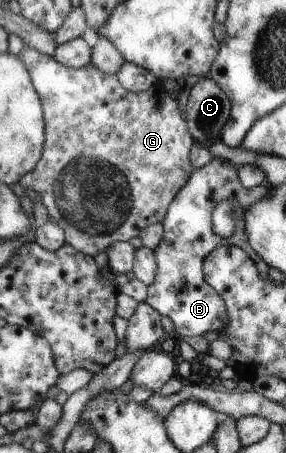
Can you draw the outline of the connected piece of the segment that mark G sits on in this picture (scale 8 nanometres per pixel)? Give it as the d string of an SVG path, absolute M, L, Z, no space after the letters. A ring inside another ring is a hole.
M25 46L16 56L21 58L32 77L33 85L41 97L41 104L45 107L46 119L45 151L42 153L37 166L20 180L20 184L26 189L30 188L38 192L41 202L49 212L49 216L64 230L66 243L80 252L95 257L100 251L110 248L114 243L127 242L134 236L140 236L142 230L146 227L164 222L165 216L168 214L168 208L181 192L180 188L184 187L186 182L189 182L188 178L192 176L190 146L195 140L192 140L192 136L190 136L190 132L184 124L184 116L178 108L178 98L173 99L159 83L150 87L148 91L132 92L121 84L116 75L104 74L90 63L77 69L66 67L53 56L46 56L32 47Z

